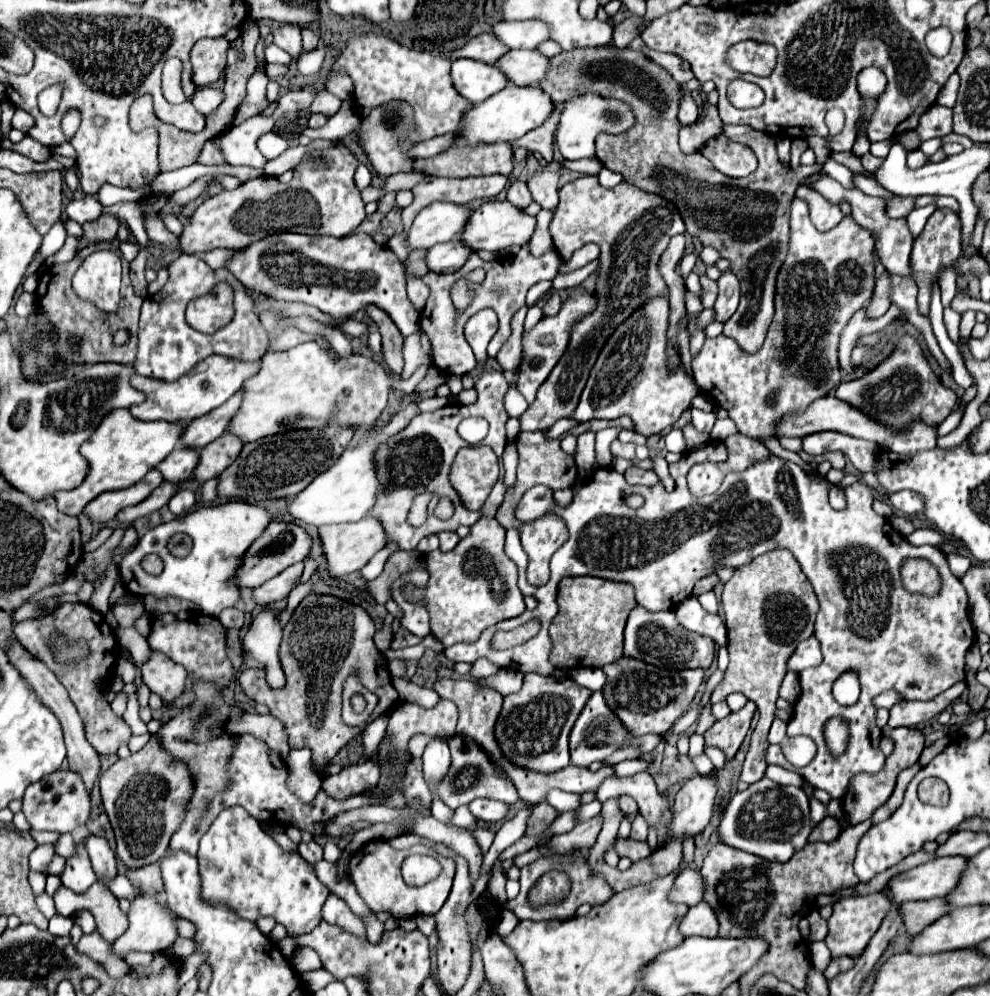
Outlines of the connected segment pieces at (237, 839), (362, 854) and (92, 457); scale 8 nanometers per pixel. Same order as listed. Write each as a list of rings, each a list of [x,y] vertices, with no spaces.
[[[234,806],[220,812],[200,840],[198,862],[202,894],[214,902],[228,904],[246,920],[272,916],[276,922],[286,926],[288,936],[306,934],[322,920],[320,910],[330,892],[314,876],[312,864],[296,852],[284,852],[276,840],[262,830],[262,824],[244,808]]]
[[[384,838],[370,840],[368,844],[364,844],[354,854],[354,858],[350,862],[350,878],[352,878],[358,894],[362,896],[362,900],[368,904],[368,908],[372,912],[390,912],[396,918],[400,918],[400,916],[420,916],[420,914],[432,916],[446,902],[446,898],[450,894],[450,888],[452,888],[454,862],[450,858],[438,856],[438,862],[442,864],[442,872],[438,874],[438,878],[434,878],[434,882],[430,882],[426,886],[414,888],[414,886],[408,886],[402,880],[402,874],[400,874],[400,864],[410,854],[434,854],[436,856],[436,852],[432,848],[420,846],[420,844],[418,846],[412,846],[408,850],[394,850],[388,844],[388,840],[384,840]]]
[[[114,410],[106,416],[106,420],[100,422],[96,432],[90,440],[86,440],[80,448],[82,456],[86,456],[90,464],[90,472],[86,480],[74,488],[56,492],[54,498],[58,502],[58,510],[70,516],[84,514],[84,508],[90,500],[94,500],[98,494],[106,490],[122,490],[128,486],[134,486],[138,480],[146,476],[152,468],[156,468],[180,442],[184,432],[182,422],[142,422],[134,416],[130,416],[128,410]]]

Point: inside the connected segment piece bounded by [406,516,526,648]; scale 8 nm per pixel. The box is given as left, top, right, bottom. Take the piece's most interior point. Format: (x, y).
(474, 586)

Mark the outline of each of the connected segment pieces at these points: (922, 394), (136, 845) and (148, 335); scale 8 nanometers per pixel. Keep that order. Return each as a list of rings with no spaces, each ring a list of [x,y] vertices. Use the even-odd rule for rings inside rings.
[[[910,334],[902,336],[896,350],[884,362],[880,362],[876,370],[854,382],[840,384],[836,390],[836,398],[894,428],[906,428],[916,418],[926,420],[926,424],[940,424],[952,412],[958,400],[958,396],[950,388],[940,384],[938,376],[928,366],[920,344]]]
[[[152,736],[140,752],[118,760],[100,774],[100,792],[116,834],[118,858],[128,868],[142,868],[166,854],[170,836],[182,824],[190,796],[194,796],[194,774],[186,762],[166,754],[158,736]]]
[[[180,254],[174,262],[170,262],[168,272],[170,272],[170,278],[166,286],[152,298],[146,298],[142,304],[140,330],[138,330],[138,356],[134,362],[134,368],[140,376],[178,380],[196,362],[200,362],[202,358],[210,354],[224,354],[224,356],[240,358],[240,360],[258,360],[266,352],[268,336],[258,316],[252,310],[254,302],[248,296],[246,288],[226,268],[212,270],[196,256]],[[220,282],[228,282],[234,288],[234,326],[222,326],[220,332],[202,334],[194,330],[192,326],[188,326],[184,316],[186,306],[192,300],[206,296],[206,292],[212,292],[214,286]]]

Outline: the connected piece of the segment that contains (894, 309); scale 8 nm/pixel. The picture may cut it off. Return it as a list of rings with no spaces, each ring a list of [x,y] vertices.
[[[890,306],[890,310],[880,318],[868,318],[866,310],[860,310],[860,316],[848,322],[848,326],[844,328],[844,334],[840,338],[840,366],[842,366],[842,370],[846,374],[856,372],[856,366],[852,364],[852,350],[862,336],[880,332],[896,320],[906,320],[906,312],[900,310],[898,306]]]

